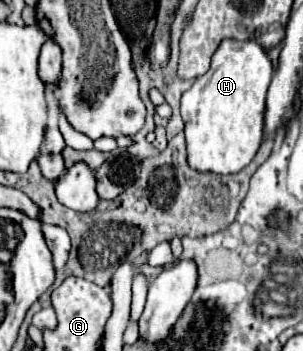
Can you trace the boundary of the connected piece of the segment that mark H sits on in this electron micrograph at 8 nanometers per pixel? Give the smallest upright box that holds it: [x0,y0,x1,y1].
[180,39,272,175]

